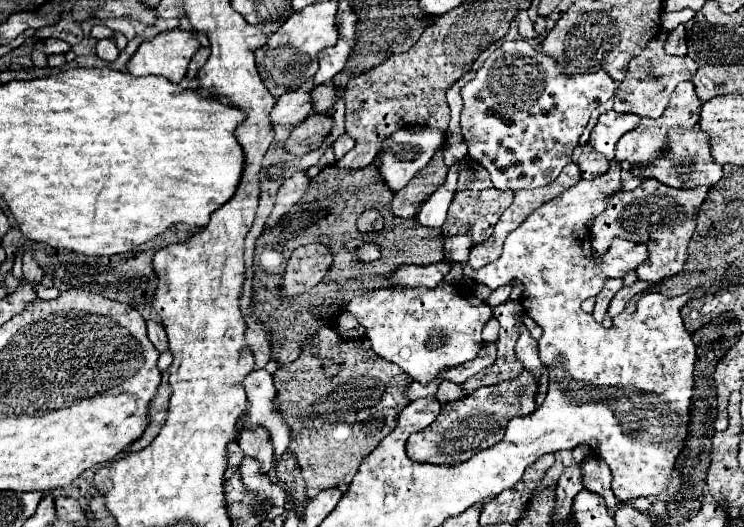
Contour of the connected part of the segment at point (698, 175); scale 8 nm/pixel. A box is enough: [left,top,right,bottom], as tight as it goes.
[632,125,723,189]

